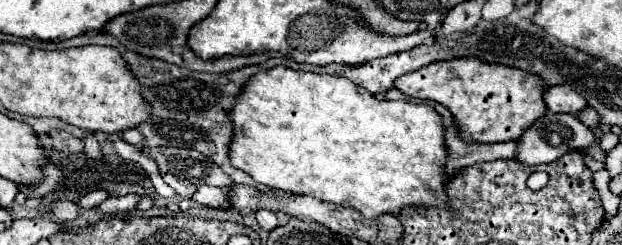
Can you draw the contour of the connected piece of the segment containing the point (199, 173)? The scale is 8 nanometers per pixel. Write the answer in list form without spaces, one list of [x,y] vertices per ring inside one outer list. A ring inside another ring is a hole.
[[[144,148],[158,162],[164,182],[182,198],[192,198],[202,184],[232,188],[232,178],[220,170],[210,158],[192,148]]]

